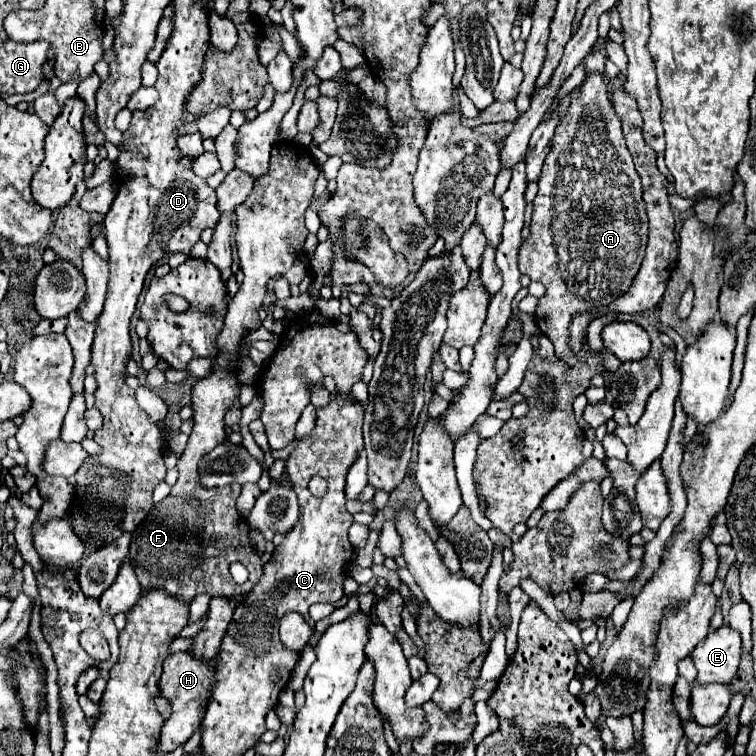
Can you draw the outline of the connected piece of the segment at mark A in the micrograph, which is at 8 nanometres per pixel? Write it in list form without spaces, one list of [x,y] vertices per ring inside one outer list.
[[[593,52],[585,58],[587,78],[571,92],[571,108],[555,130],[551,152],[539,176],[539,194],[533,200],[531,234],[519,248],[521,274],[527,274],[531,280],[539,280],[547,288],[545,296],[539,298],[535,324],[539,332],[553,342],[559,360],[571,366],[593,354],[589,344],[583,344],[577,354],[571,352],[571,316],[575,316],[575,312],[587,312],[587,308],[611,304],[615,296],[623,296],[623,292],[631,288],[631,280],[635,280],[635,272],[641,268],[649,230],[647,210],[643,204],[643,184],[635,172],[625,140],[621,138],[621,122],[607,96],[609,78],[603,72],[605,60],[605,52]]]

